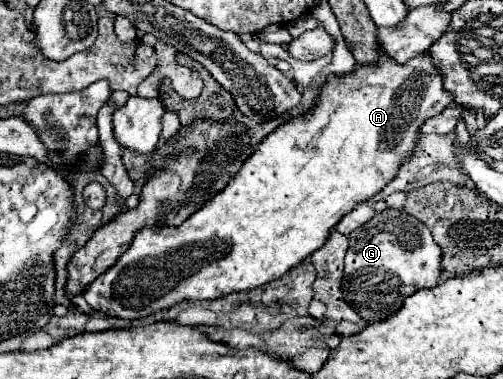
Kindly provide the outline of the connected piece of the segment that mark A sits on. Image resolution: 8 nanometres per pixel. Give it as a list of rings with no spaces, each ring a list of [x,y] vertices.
[[[386,54],[382,56],[382,60],[378,62],[378,68],[362,68],[358,66],[352,74],[346,76],[332,76],[328,80],[328,84],[322,88],[322,94],[316,102],[316,106],[306,112],[300,118],[292,118],[290,122],[286,122],[284,126],[276,128],[272,134],[268,134],[252,152],[252,156],[242,164],[242,168],[238,170],[238,174],[226,184],[224,190],[220,190],[216,196],[212,196],[212,200],[208,200],[198,212],[194,212],[184,224],[180,226],[166,226],[166,228],[158,228],[158,230],[140,230],[134,236],[134,242],[130,244],[130,248],[118,258],[118,262],[114,266],[110,266],[106,272],[102,272],[84,292],[86,302],[92,306],[92,310],[96,312],[104,312],[104,314],[112,314],[116,318],[144,318],[150,316],[158,310],[168,310],[170,306],[182,302],[182,300],[212,300],[212,298],[222,298],[226,294],[232,292],[242,292],[242,290],[252,290],[258,288],[262,284],[268,284],[270,280],[278,280],[282,278],[288,270],[296,268],[302,260],[306,260],[314,250],[318,250],[324,240],[330,236],[330,230],[340,222],[340,218],[348,212],[354,210],[354,206],[358,206],[364,200],[370,200],[376,192],[380,192],[394,176],[398,170],[398,164],[402,164],[402,160],[410,154],[410,148],[414,148],[414,140],[418,138],[418,124],[422,124],[422,120],[436,116],[438,112],[442,112],[442,108],[446,108],[450,104],[450,94],[442,88],[442,76],[438,76],[438,68],[434,68],[430,54],[420,54],[414,56],[412,60],[408,60],[404,66],[402,64],[394,64],[394,60],[390,60]]]

